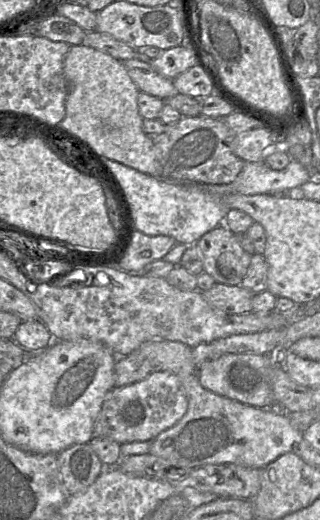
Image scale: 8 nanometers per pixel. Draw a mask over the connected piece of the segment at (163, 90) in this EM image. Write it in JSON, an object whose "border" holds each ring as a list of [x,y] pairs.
{"border":[[[139,59],[122,62],[140,92],[145,92],[160,99],[169,99],[178,94],[173,80],[158,73],[150,62]]]}

